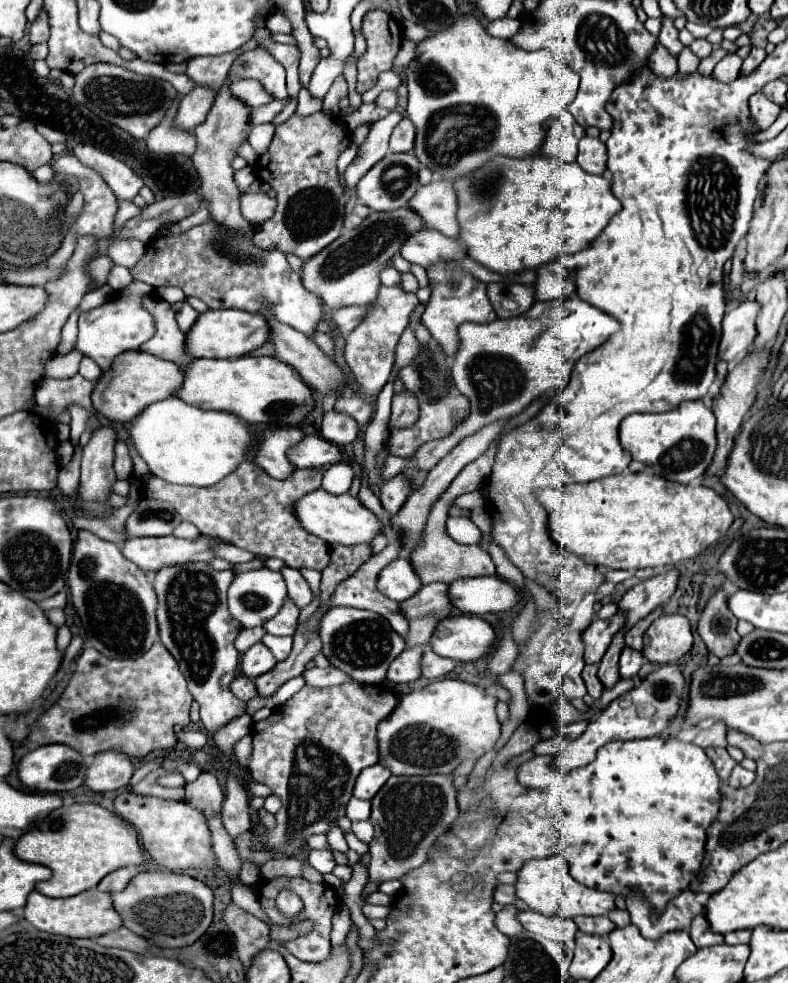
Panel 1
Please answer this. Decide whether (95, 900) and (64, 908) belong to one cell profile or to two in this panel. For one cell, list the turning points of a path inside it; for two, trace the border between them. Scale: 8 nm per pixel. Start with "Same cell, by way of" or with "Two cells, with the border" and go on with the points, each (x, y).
Same cell, by way of (79, 901)

